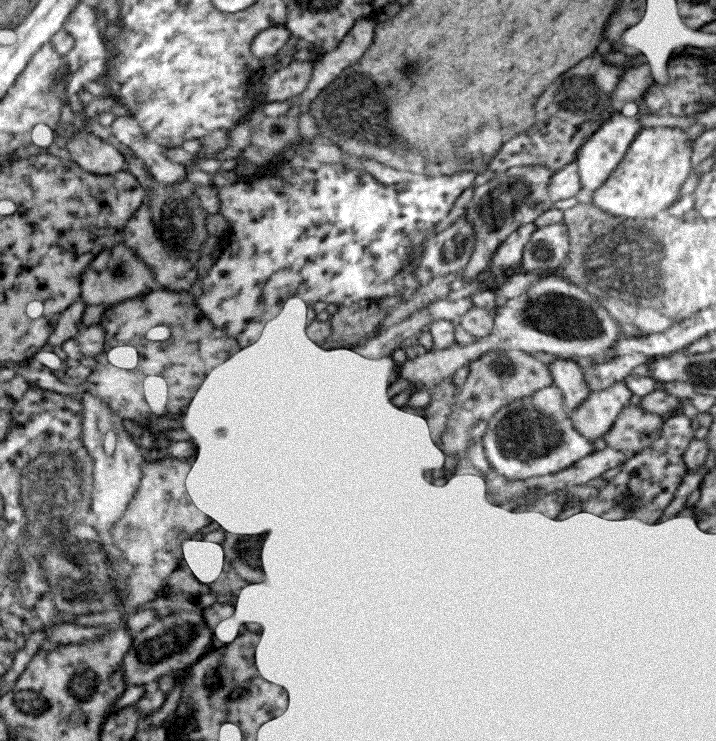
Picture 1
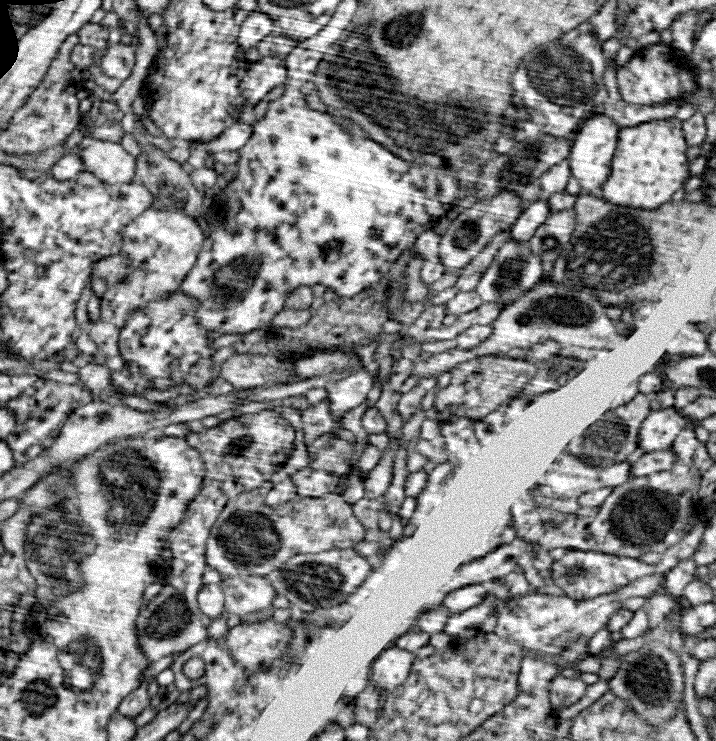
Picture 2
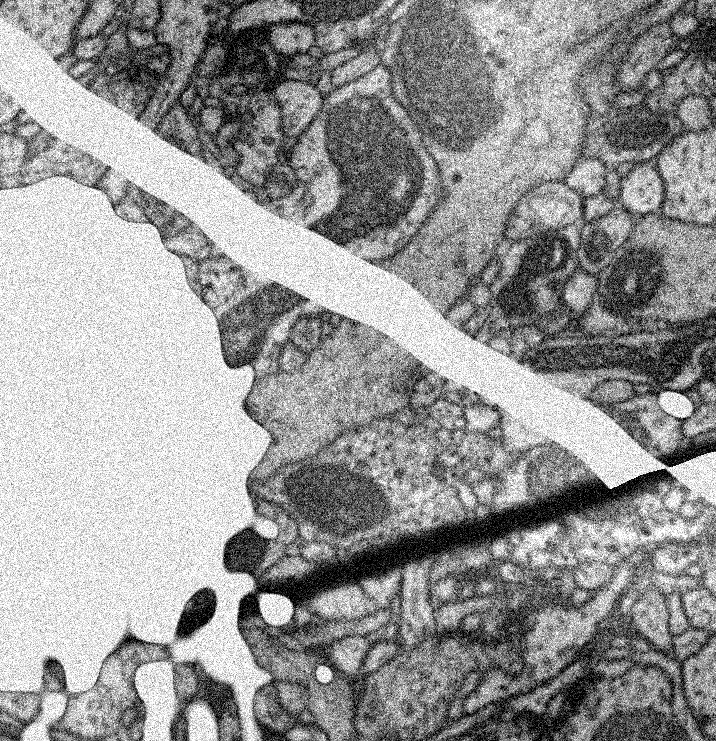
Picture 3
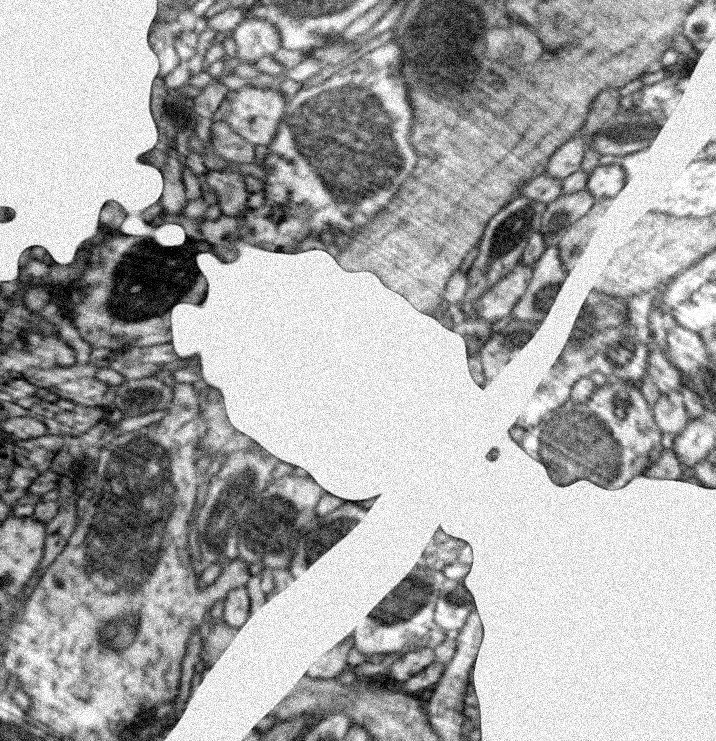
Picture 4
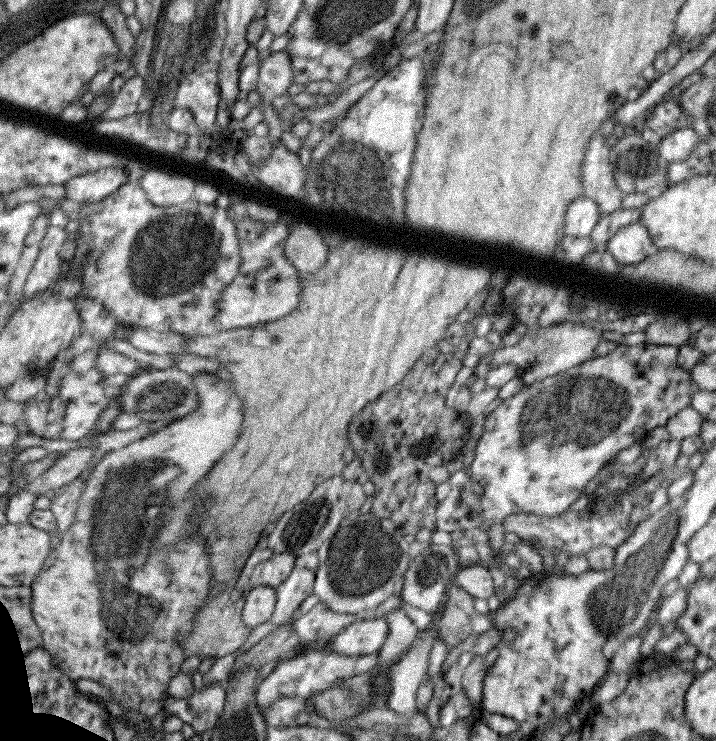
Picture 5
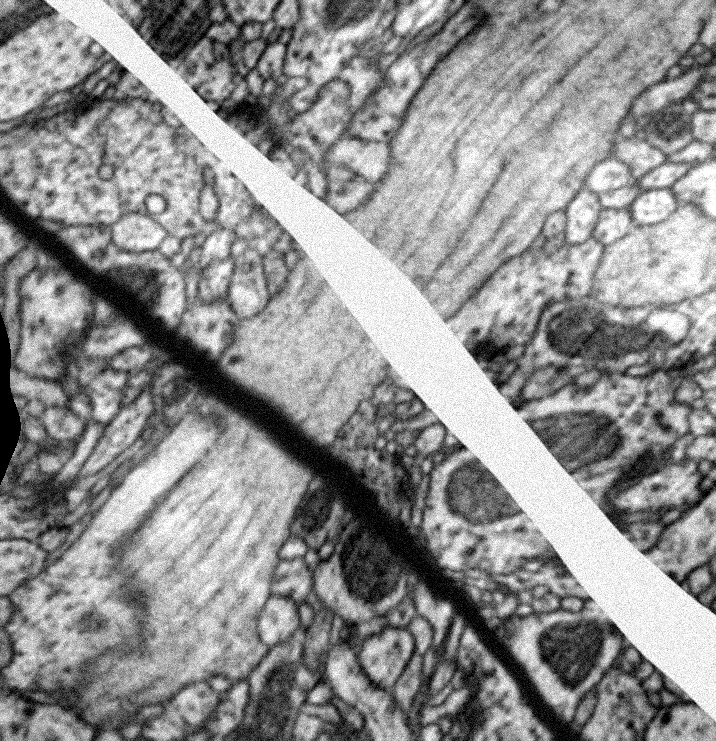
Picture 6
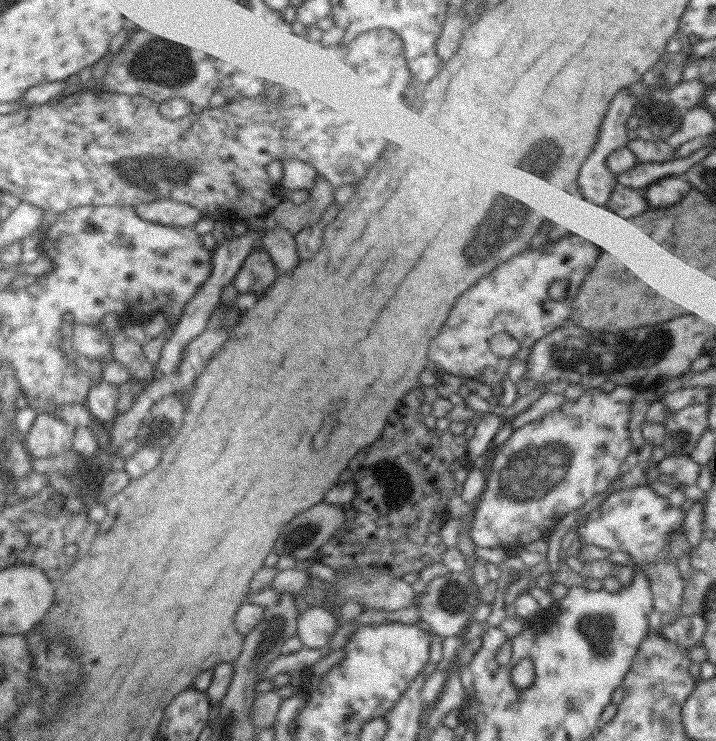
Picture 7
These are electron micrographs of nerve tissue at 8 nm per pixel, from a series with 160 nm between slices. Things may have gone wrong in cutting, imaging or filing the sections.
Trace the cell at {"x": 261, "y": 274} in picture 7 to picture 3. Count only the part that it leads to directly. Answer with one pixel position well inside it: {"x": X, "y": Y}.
{"x": 252, "y": 63}

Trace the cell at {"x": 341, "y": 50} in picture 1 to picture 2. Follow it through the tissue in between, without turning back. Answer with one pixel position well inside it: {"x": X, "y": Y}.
{"x": 313, "y": 202}

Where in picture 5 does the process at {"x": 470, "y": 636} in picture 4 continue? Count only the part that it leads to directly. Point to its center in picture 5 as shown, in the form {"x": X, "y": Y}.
{"x": 408, "y": 674}

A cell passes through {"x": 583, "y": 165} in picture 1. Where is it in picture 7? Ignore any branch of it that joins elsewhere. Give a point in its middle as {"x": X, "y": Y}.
{"x": 668, "y": 190}

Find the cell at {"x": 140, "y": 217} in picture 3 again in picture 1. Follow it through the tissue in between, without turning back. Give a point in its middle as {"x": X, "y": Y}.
{"x": 96, "y": 156}

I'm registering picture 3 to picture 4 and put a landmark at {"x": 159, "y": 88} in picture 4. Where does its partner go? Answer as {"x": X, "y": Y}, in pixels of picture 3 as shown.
{"x": 195, "y": 90}

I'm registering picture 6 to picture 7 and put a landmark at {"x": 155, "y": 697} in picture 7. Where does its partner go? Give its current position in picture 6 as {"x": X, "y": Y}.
{"x": 165, "y": 676}

